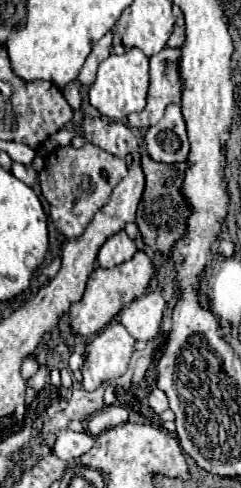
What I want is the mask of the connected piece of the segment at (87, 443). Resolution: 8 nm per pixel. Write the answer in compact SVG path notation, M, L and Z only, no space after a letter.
M63 430L57 434L55 446L53 446L53 454L61 460L73 460L83 456L85 452L89 452L93 448L95 438L87 432L73 432L73 430Z

